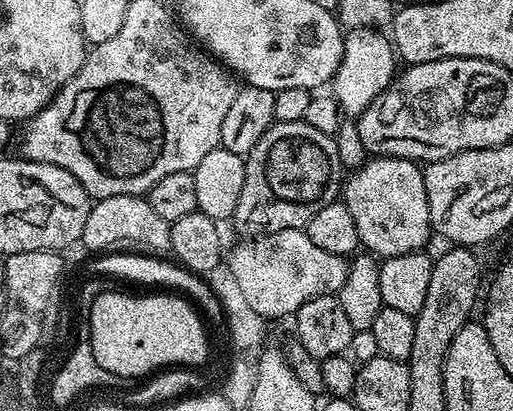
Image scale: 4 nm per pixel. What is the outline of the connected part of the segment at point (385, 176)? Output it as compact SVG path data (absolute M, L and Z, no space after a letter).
M372 156L370 159L364 160L363 164L352 173L355 174L352 177L350 174L342 182L341 200L349 207L349 215L353 215L353 223L357 223L360 246L368 254L379 259L420 252L424 248L423 244L433 237L429 219L429 199L425 195L423 169L416 162L407 161L403 157Z

